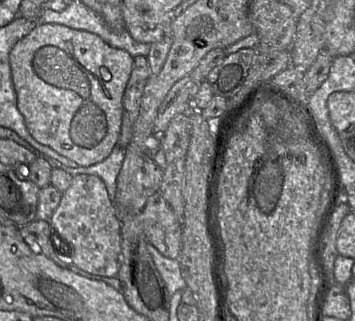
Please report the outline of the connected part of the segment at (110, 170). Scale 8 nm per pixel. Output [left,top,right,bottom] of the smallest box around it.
[43,144,125,202]

